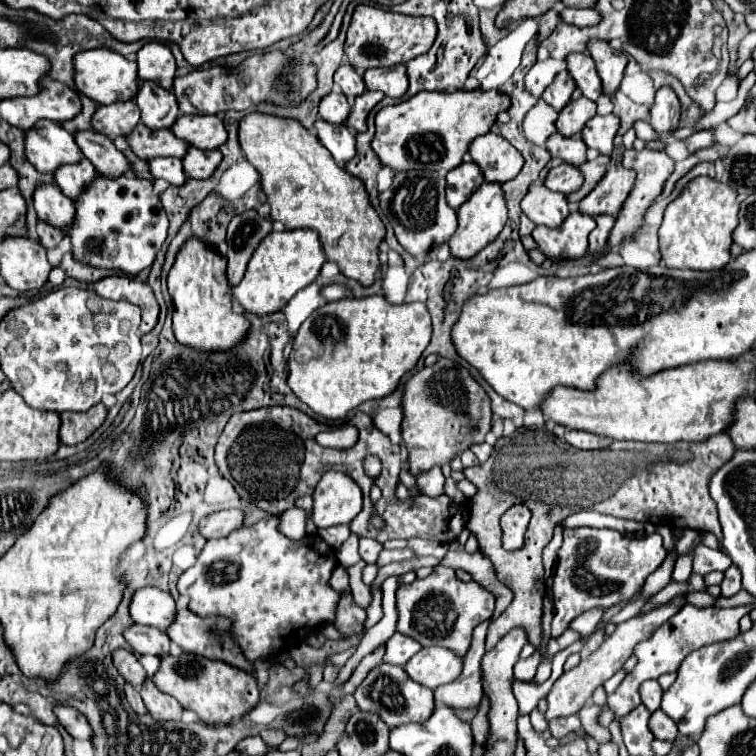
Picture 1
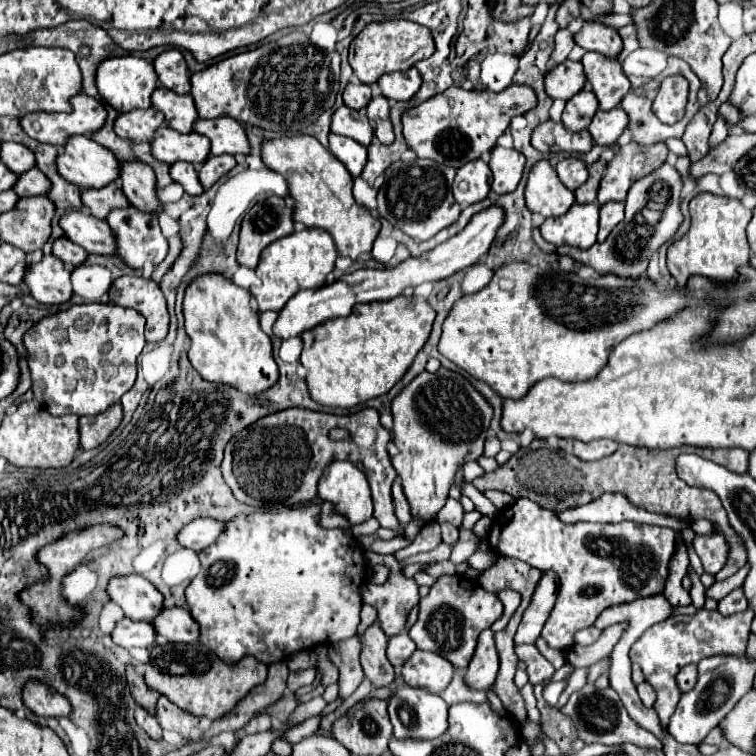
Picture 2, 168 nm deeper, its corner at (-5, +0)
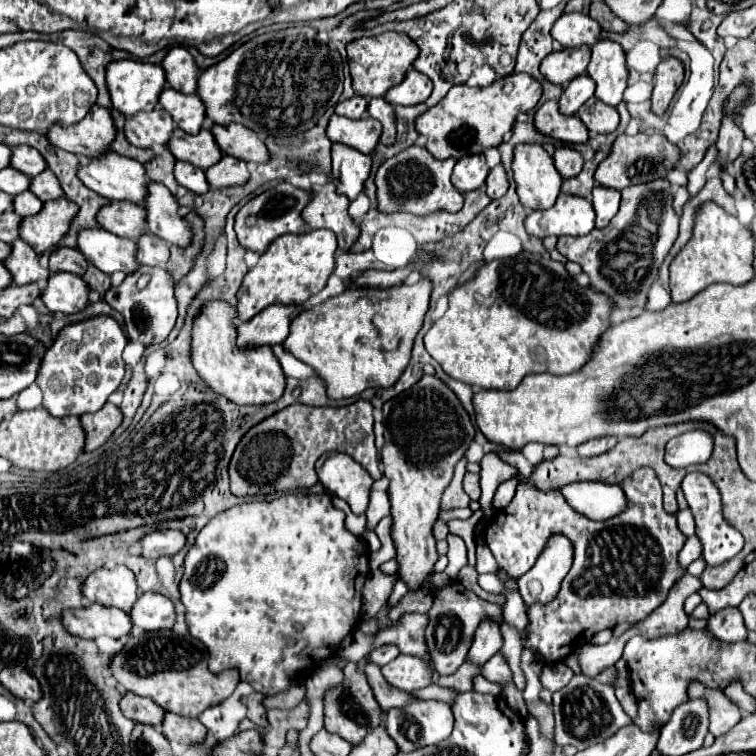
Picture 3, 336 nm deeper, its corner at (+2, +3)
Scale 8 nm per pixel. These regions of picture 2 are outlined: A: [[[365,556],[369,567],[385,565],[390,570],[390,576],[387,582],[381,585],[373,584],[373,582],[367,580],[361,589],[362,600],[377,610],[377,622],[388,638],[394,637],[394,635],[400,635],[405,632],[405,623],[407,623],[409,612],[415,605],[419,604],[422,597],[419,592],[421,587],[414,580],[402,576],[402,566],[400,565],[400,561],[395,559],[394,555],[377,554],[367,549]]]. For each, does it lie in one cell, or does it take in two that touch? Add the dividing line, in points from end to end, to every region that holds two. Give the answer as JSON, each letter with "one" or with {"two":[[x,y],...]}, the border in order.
{"A":"one"}

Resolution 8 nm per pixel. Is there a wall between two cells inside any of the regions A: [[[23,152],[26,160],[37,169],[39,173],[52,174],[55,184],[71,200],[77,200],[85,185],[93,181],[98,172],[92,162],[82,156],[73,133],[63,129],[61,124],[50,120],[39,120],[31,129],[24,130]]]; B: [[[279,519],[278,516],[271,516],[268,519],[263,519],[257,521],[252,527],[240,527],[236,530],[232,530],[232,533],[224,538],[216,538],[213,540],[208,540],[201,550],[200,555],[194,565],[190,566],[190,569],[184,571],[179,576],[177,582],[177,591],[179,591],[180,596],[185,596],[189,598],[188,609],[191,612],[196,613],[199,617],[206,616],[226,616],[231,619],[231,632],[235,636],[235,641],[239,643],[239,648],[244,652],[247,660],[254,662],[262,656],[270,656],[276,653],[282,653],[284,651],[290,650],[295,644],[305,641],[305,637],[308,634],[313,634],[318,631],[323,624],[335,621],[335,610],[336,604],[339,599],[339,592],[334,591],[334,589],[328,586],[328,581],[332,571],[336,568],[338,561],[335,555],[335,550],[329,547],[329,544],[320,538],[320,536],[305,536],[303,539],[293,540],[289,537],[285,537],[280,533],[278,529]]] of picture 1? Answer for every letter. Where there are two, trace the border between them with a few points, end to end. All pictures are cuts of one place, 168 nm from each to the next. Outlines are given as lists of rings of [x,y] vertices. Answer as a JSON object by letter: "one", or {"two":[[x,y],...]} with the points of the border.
{"A":{"two":[[82,156],[76,163],[61,164],[53,174]]},"B":"one"}

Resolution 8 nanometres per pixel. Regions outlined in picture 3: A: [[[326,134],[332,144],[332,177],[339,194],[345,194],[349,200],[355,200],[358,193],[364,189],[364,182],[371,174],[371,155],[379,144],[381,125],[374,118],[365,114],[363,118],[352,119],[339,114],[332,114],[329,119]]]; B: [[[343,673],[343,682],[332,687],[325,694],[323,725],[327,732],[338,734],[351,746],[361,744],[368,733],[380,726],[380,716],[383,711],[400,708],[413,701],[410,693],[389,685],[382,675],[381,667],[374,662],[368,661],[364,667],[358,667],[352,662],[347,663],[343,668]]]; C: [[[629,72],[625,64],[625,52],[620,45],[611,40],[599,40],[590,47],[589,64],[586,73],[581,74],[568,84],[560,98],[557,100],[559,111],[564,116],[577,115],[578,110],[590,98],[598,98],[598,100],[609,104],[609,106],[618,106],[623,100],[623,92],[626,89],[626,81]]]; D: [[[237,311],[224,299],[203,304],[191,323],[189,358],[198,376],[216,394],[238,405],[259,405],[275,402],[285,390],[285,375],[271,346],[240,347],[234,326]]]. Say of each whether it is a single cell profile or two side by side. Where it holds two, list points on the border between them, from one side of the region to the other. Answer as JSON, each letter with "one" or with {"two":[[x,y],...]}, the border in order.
{"A":{"two":[[333,142],[346,143],[370,155]]},"B":{"two":[[363,667],[362,670],[367,684],[375,700],[383,710]]},"C":{"two":[[587,72],[587,75],[594,82],[595,96]]},"D":"one"}

